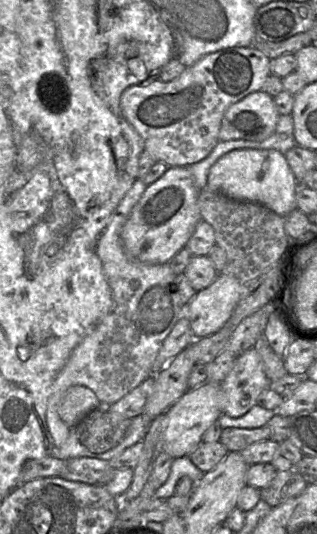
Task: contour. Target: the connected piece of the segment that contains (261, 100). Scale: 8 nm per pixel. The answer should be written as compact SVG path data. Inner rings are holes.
M263 91L253 92L227 108L219 140L263 141L275 131L279 117L273 97Z

